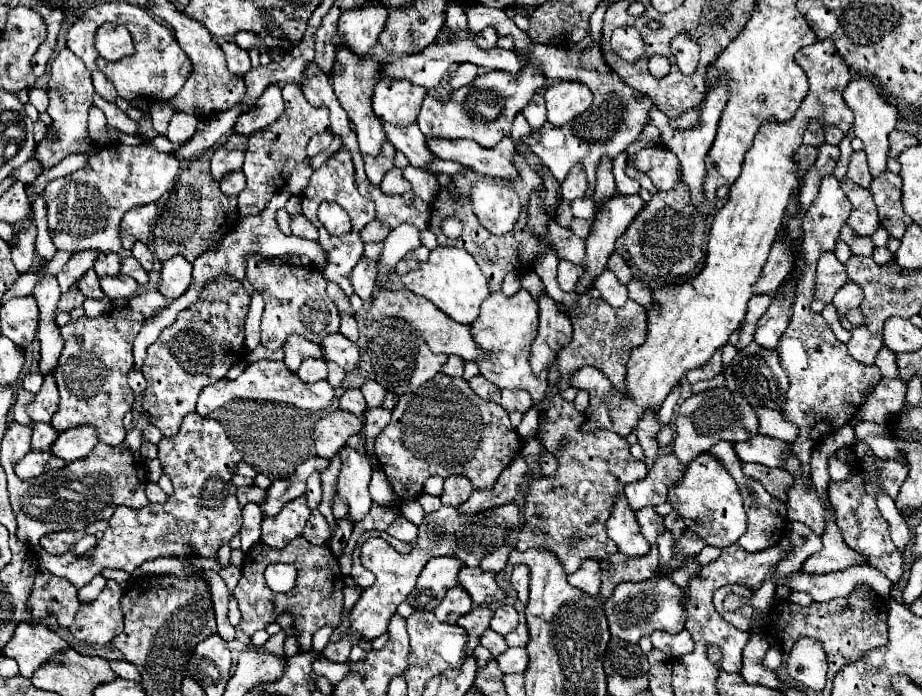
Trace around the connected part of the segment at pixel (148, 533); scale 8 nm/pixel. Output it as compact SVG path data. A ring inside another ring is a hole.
M192 412L184 418L180 432L158 442L158 460L174 484L174 496L166 504L148 504L142 510L116 508L104 538L90 558L76 558L72 552L52 556L40 550L40 566L54 576L66 578L76 588L86 586L104 568L132 574L146 560L158 556L206 556L212 558L222 542L228 542L242 528L242 508L236 500L232 476L242 454L228 438L220 422ZM160 546L160 548L156 548Z

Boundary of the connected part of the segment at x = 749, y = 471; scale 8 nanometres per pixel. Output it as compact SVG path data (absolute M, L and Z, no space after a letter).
M744 464L742 470L744 470L744 476L760 482L768 490L768 494L772 494L780 502L786 502L786 492L794 484L794 478L790 472L780 468L760 466L760 464Z

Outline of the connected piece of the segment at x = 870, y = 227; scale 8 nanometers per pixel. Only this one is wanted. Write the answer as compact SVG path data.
M844 178L840 182L840 188L844 190L846 198L852 204L848 226L852 226L856 236L872 236L880 226L876 204L872 200L872 192L866 190L866 188L856 186L850 178Z

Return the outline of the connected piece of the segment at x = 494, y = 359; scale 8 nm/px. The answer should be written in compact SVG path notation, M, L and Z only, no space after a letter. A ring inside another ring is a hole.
M518 290L514 296L492 292L482 302L480 316L478 320L472 322L470 328L474 342L484 350L484 358L474 360L480 368L480 374L500 388L526 390L532 396L534 404L544 398L548 386L546 382L548 372L538 376L532 372L528 362L528 354L532 348L532 340L536 338L536 330L538 330L538 304L526 290Z

